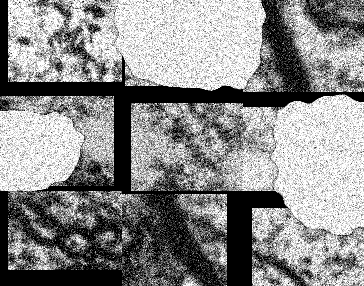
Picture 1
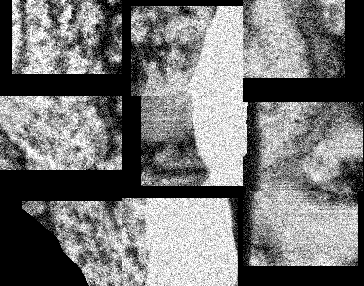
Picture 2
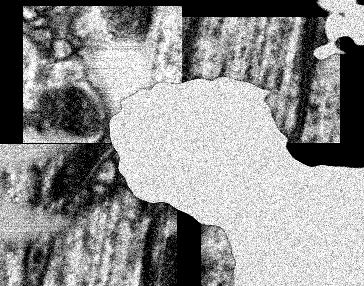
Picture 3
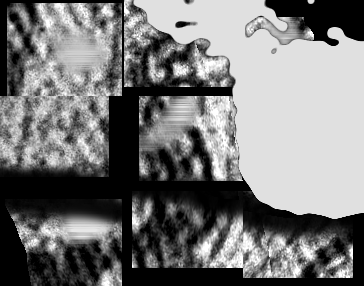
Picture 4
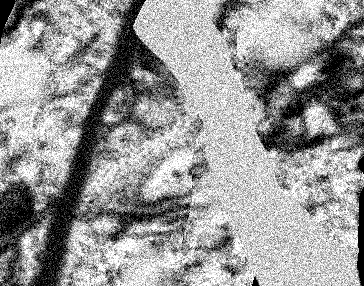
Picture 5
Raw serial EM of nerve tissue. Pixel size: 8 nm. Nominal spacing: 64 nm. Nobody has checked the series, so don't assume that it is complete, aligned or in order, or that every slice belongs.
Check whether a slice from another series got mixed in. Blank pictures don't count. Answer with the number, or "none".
3

